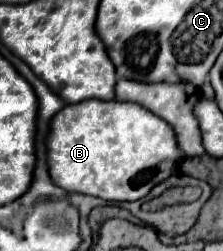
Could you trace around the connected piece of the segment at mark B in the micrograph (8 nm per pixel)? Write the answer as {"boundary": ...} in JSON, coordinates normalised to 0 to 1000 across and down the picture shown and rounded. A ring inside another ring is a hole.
{"boundary":[[[390,394],[336,418],[291,418],[229,474],[202,578],[220,697],[238,705],[238,729],[256,745],[274,745],[300,769],[417,777],[471,801],[605,801],[650,785],[677,761],[677,745],[749,713],[767,689],[803,681],[803,649],[830,625],[794,594],[785,530],[731,474],[605,410],[453,394]]]}

